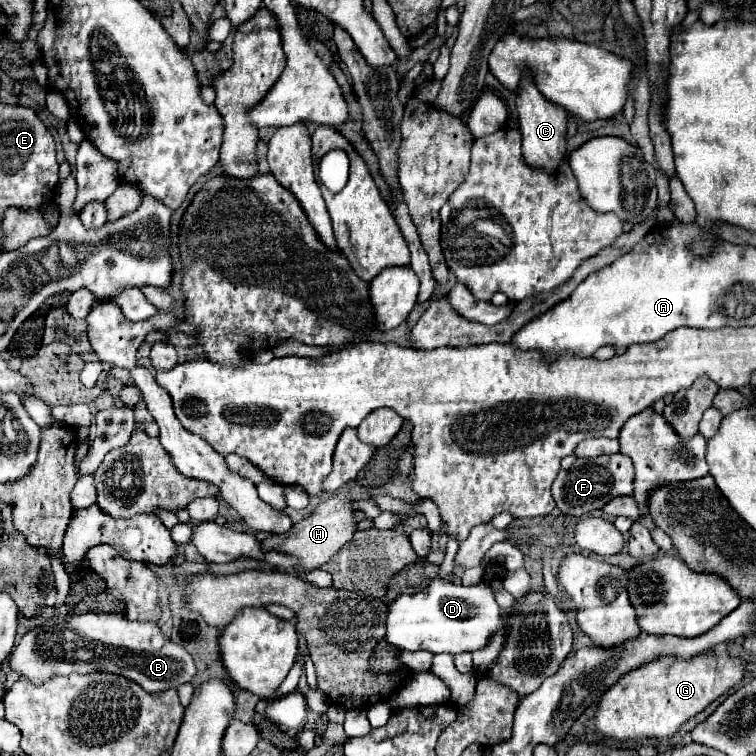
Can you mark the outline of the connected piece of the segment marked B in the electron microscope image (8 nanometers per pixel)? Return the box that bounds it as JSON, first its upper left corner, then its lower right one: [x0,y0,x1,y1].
[10,612,196,694]

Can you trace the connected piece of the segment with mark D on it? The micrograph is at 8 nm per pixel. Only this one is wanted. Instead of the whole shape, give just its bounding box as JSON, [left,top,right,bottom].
[386,540,500,654]

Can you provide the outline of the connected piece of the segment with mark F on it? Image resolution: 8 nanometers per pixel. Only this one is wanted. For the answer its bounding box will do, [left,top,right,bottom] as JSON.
[552,454,634,518]

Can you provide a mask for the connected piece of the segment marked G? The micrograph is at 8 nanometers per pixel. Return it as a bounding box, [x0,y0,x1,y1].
[596,652,746,744]

